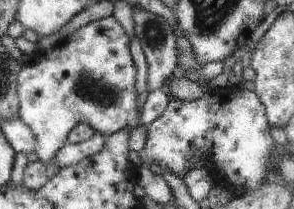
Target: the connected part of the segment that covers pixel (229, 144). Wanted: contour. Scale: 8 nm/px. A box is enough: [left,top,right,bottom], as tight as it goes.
[139,85,277,189]

